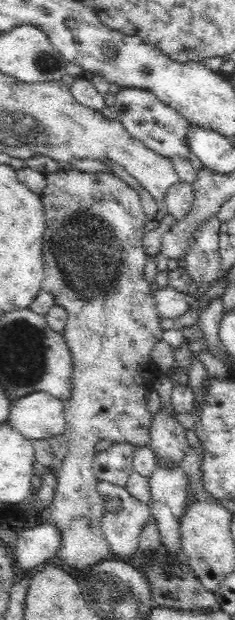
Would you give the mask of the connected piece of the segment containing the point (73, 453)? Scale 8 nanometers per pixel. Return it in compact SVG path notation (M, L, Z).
M62 167L52 174L45 174L47 185L41 195L41 202L43 203L43 213L45 216L45 232L43 236L43 259L44 265L44 278L41 284L41 288L48 291L55 298L56 305L64 308L67 315L66 327L63 333L65 342L70 350L73 363L73 374L71 379L71 397L68 397L64 401L64 414L67 424L67 430L65 432L65 438L68 442L68 454L66 454L57 468L57 481L52 493L52 500L45 506L47 518L45 523L54 525L54 528L58 530L60 535L60 546L56 551L54 558L59 558L60 562L64 563L69 569L74 572L86 569L89 566L95 565L104 561L110 556L110 549L107 540L103 537L101 531L101 518L103 517L103 503L97 493L96 485L97 478L92 470L96 454L96 444L100 440L113 440L114 443L128 443L138 447L148 447L150 444L149 432L153 423L152 416L146 409L146 395L150 392L148 388L144 386L146 382L140 378L138 374L138 364L150 364L150 354L154 349L154 346L162 339L163 328L160 323L163 320L159 316L159 313L155 309L155 300L153 299L154 287L151 283L144 278L144 263L146 260L146 253L142 250L142 234L144 234L144 223L147 221L145 214L143 213L139 193L133 191L128 187L120 177L105 172L98 172L98 174L92 174L91 172L84 172L82 170Z

